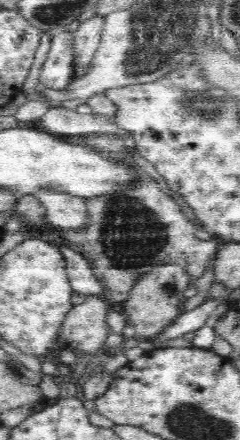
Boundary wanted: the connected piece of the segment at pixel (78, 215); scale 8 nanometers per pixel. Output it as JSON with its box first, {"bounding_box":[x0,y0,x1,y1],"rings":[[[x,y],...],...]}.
{"bounding_box":[33,189,88,230],"rings":[[[40,189],[33,196],[45,209],[44,220],[54,227],[64,230],[78,230],[84,228],[88,222],[86,202],[78,196],[71,196],[65,192],[47,191]]]}

